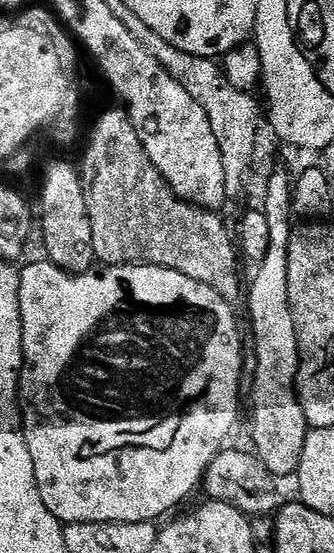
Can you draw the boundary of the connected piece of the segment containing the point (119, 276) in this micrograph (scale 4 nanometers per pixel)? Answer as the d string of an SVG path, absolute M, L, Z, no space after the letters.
M41 258L37 264L28 264L20 272L20 313L24 323L24 371L20 382L20 391L23 399L33 404L36 408L41 408L44 413L41 416L25 415L22 420L24 437L30 446L30 458L34 458L34 474L38 478L38 486L42 494L42 502L60 520L60 523L67 526L69 524L84 523L146 523L148 521L159 521L159 516L164 516L175 504L180 504L192 491L201 487L206 470L210 462L229 443L228 435L236 428L236 419L240 416L240 375L244 372L244 344L240 341L240 324L236 321L236 312L231 308L229 297L223 296L218 290L198 282L194 278L186 278L178 270L170 270L162 266L153 264L110 264L97 270L87 272L68 272L65 268L59 268L47 258Z

